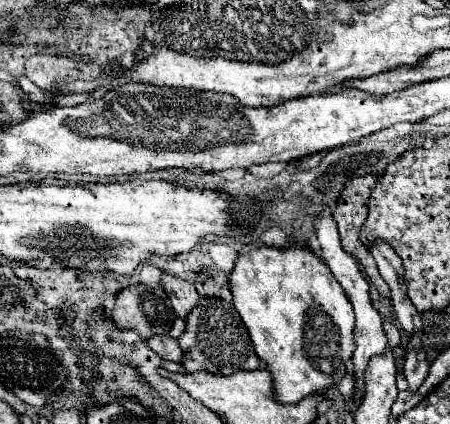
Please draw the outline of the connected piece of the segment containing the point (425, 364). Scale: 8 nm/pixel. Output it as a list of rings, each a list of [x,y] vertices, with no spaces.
[[[417,348],[417,350],[409,350],[407,352],[407,360],[405,360],[405,378],[409,382],[409,390],[419,390],[419,386],[425,382],[427,374],[429,374],[431,362],[427,360],[427,352],[425,348]]]

